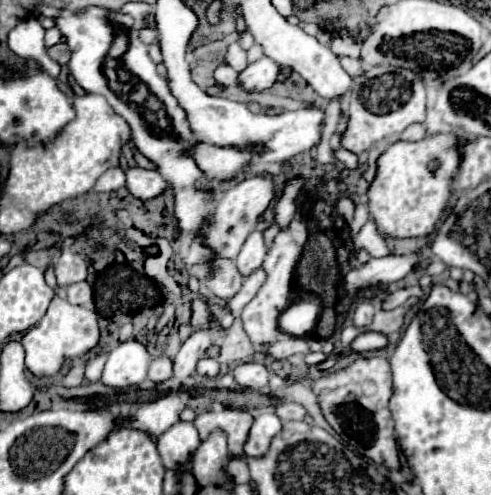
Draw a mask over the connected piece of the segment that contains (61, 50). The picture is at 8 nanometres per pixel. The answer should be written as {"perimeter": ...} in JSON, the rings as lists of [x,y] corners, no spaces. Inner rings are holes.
{"perimeter":[[[58,42],[58,44],[50,46],[50,48],[46,48],[46,52],[48,52],[48,56],[50,56],[52,60],[56,60],[60,66],[66,66],[68,60],[70,60],[70,50],[68,50],[68,44],[66,44],[66,42]]]}

